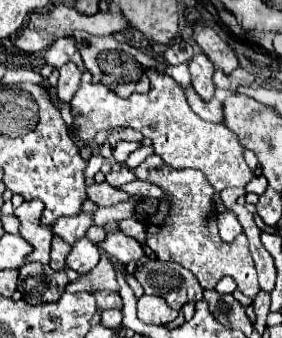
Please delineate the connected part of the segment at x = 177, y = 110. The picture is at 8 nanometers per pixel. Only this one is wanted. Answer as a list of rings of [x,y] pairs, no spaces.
[[[151,71],[151,91],[145,95],[133,93],[129,99],[117,97],[105,85],[91,83],[91,73],[83,73],[79,91],[69,105],[75,119],[75,135],[83,141],[91,143],[95,133],[101,129],[131,127],[153,141],[155,155],[159,155],[169,167],[193,167],[203,171],[217,193],[225,187],[243,187],[253,177],[243,159],[245,149],[239,145],[235,133],[225,129],[223,123],[207,123],[197,117],[187,105],[181,87],[165,73]]]

